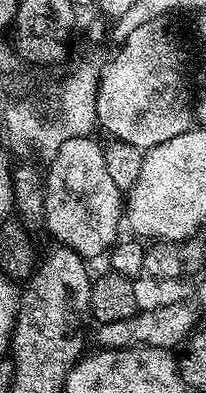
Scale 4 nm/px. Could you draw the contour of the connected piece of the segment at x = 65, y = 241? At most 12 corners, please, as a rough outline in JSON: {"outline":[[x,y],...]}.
{"outline":[[64,142],[43,176],[44,231],[82,258],[123,228],[104,147]]}

